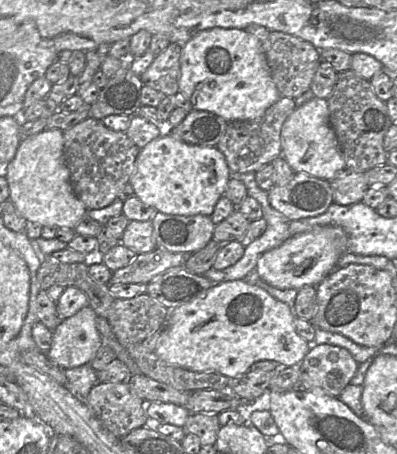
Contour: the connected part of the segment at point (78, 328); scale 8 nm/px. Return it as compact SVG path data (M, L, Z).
M87 306L63 320L52 333L47 358L63 370L90 364L102 347L97 317L96 312Z

